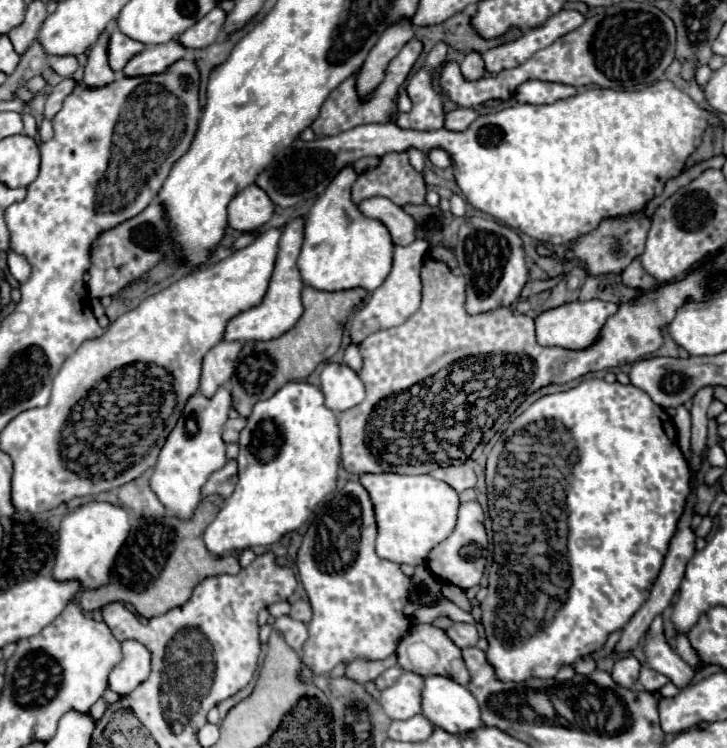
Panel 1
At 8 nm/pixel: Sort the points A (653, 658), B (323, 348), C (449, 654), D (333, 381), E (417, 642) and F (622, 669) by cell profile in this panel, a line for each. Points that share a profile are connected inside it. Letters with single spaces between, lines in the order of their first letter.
A
B
C E
D
F

